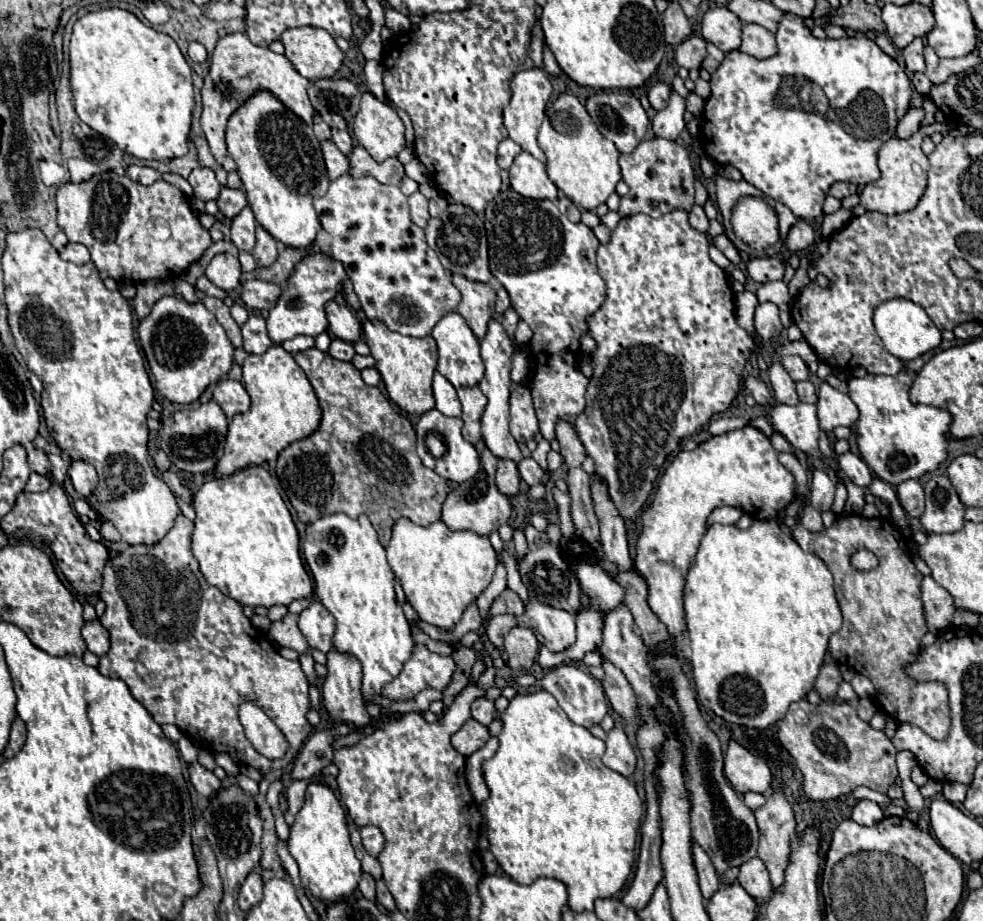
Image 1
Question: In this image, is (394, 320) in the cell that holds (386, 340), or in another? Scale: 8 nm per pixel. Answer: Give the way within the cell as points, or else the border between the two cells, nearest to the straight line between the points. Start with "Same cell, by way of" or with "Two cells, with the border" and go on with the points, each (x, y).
Two cells, with the border (363, 318), (369, 319), (371, 322), (383, 322), (389, 330), (399, 332), (399, 334), (404, 334), (405, 336), (425, 338), (425, 336), (431, 335)

